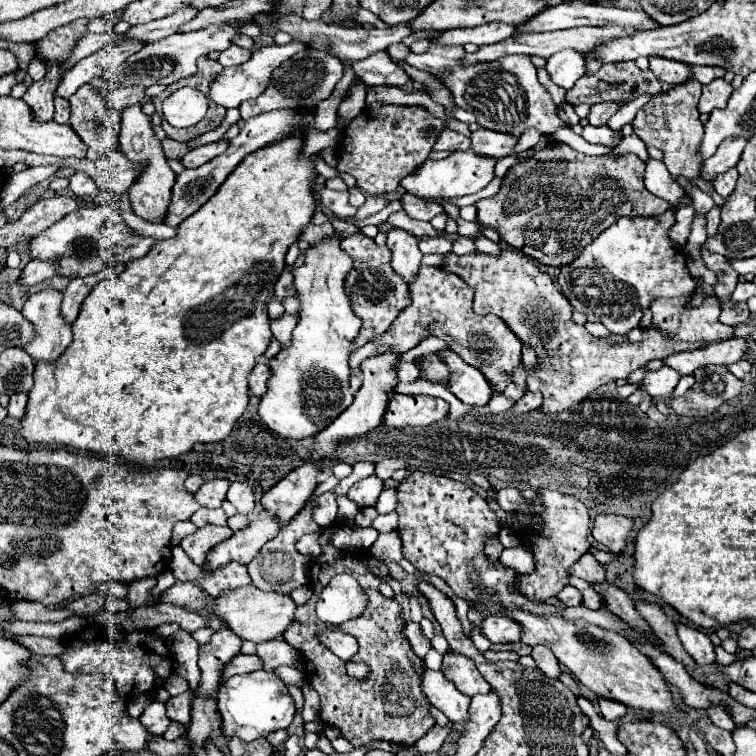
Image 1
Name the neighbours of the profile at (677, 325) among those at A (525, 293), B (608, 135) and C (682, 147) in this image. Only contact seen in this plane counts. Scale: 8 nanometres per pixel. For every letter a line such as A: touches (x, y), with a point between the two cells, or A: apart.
A: touches (673, 338)
B: apart
C: apart

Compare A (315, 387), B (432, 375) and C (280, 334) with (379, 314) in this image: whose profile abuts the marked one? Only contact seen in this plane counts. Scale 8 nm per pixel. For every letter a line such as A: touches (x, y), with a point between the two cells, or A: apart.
A: touches (346, 293)
B: apart
C: apart

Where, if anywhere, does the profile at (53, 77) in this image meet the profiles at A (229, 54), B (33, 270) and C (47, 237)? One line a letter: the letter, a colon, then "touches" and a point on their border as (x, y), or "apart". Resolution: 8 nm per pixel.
A: apart
B: apart
C: apart

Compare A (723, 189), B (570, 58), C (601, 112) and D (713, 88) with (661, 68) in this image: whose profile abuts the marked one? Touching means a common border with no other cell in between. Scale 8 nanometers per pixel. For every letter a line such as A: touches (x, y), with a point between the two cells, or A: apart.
A: apart
B: apart
C: apart
D: apart

